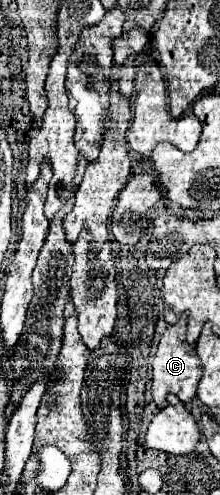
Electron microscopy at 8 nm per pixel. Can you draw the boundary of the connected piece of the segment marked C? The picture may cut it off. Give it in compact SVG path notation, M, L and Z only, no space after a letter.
M177 322L177 324L169 326L159 340L159 348L157 348L157 354L153 360L153 400L159 408L167 406L165 396L169 392L175 394L181 402L189 402L197 392L197 382L201 378L199 358L195 354L195 348L185 342L183 334L185 334L185 322Z

